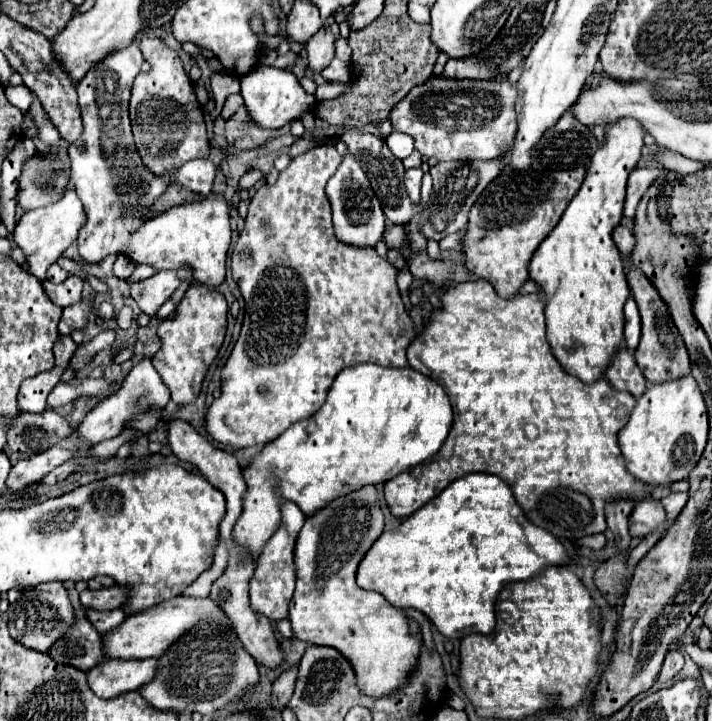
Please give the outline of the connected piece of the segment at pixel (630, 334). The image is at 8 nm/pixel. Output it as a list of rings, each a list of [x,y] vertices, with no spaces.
[[[628,297],[624,305],[624,335],[626,335],[626,345],[630,351],[638,347],[640,341],[640,313],[636,307],[636,301]]]

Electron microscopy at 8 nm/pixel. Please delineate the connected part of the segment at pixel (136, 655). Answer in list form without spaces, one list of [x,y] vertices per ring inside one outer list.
[[[172,597],[170,601],[162,601],[146,611],[136,615],[128,615],[114,633],[102,633],[102,643],[106,643],[106,659],[148,659],[160,657],[182,633],[194,627],[198,621],[216,621],[226,623],[224,611],[214,605],[212,599],[194,599],[194,597]]]

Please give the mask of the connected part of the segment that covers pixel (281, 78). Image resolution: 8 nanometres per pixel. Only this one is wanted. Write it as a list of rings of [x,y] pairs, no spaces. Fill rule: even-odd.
[[[260,67],[250,75],[242,77],[242,97],[250,119],[262,129],[280,129],[300,119],[316,103],[314,95],[308,95],[302,89],[294,73],[284,69],[274,69],[274,67]]]

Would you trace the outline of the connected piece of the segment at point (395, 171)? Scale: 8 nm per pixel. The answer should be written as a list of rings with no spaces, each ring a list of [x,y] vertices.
[[[348,129],[342,135],[342,141],[348,145],[348,151],[360,161],[364,173],[370,179],[370,185],[382,205],[382,211],[386,215],[386,225],[406,225],[410,219],[420,211],[420,205],[414,205],[404,189],[404,167],[402,161],[396,159],[392,153],[384,157],[384,141],[380,137],[374,137],[370,133],[362,133],[358,129]]]

